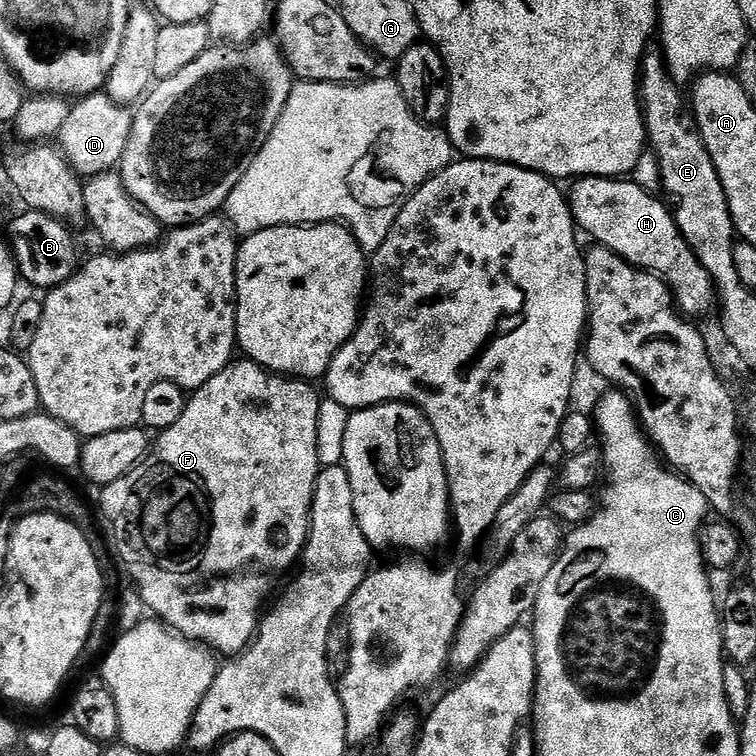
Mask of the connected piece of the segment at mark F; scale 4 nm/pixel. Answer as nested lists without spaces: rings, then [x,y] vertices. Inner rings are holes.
[[[247,358],[237,359],[188,396],[188,405],[186,410],[182,410],[182,418],[178,418],[174,426],[155,437],[148,455],[140,461],[137,468],[118,478],[118,482],[103,485],[101,491],[104,493],[100,496],[100,508],[104,511],[108,532],[116,543],[116,552],[120,555],[121,562],[128,567],[129,574],[140,583],[140,596],[144,599],[145,606],[152,611],[149,613],[184,639],[207,646],[213,653],[221,657],[224,655],[224,658],[239,656],[255,640],[256,629],[260,627],[262,613],[266,608],[264,599],[271,594],[272,587],[280,580],[280,575],[294,568],[297,561],[303,557],[304,545],[308,543],[312,499],[316,479],[320,476],[322,467],[318,458],[318,410],[322,396],[312,387],[313,385],[303,378],[270,372]]]

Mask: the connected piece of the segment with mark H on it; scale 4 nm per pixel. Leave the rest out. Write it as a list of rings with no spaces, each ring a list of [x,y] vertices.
[[[582,176],[572,186],[572,192],[567,193],[567,198],[572,218],[583,235],[585,232],[586,235],[593,236],[596,239],[593,241],[599,247],[609,248],[627,264],[644,272],[653,272],[665,280],[672,289],[676,307],[685,317],[700,318],[711,313],[708,312],[711,308],[713,311],[714,289],[710,274],[706,274],[702,262],[698,262],[686,238],[682,238],[671,207],[659,195],[652,196],[656,194],[632,178]]]

